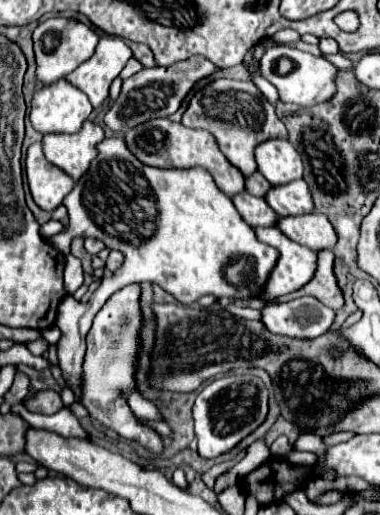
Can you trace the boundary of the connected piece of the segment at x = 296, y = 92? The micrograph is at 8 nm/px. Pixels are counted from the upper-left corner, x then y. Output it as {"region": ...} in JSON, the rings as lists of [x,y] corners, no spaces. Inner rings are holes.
{"region":[[[274,47],[268,49],[264,53],[264,57],[260,59],[260,75],[264,79],[268,79],[272,85],[278,87],[280,93],[280,101],[284,103],[294,103],[300,107],[310,107],[310,105],[320,105],[322,101],[330,101],[330,97],[334,97],[334,93],[338,91],[336,87],[336,77],[338,77],[338,67],[334,67],[328,59],[324,57],[314,57],[310,53],[292,49],[292,47]],[[280,59],[288,59],[288,69],[278,73],[278,65]]]}

